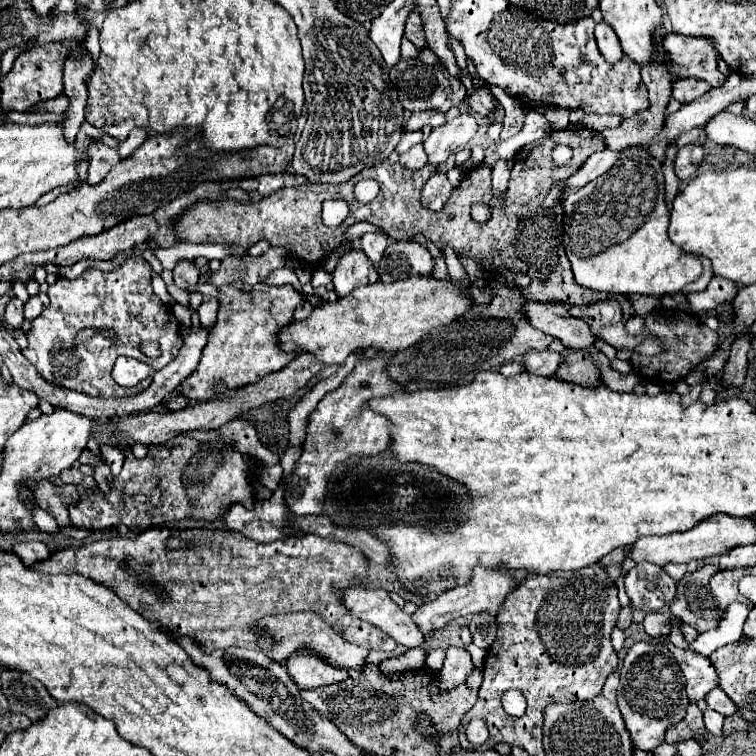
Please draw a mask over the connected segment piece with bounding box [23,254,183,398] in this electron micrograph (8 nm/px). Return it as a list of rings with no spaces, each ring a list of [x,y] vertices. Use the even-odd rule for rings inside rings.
[[[135,254],[127,258],[125,264],[115,272],[87,268],[79,278],[59,278],[53,286],[49,286],[47,294],[51,306],[33,320],[33,328],[27,334],[29,346],[23,350],[23,356],[47,382],[99,398],[137,394],[137,390],[143,390],[151,384],[151,376],[147,376],[133,388],[119,386],[111,376],[117,356],[123,354],[147,362],[155,370],[161,370],[177,356],[179,348],[183,346],[183,340],[177,334],[179,324],[175,316],[171,326],[171,310],[155,296],[151,288],[151,266],[143,256]],[[131,282],[135,282],[135,286]],[[81,328],[95,330],[93,338],[81,348],[69,348],[69,342],[75,342],[75,334]],[[105,330],[113,330],[115,342],[103,334]],[[145,340],[153,340],[159,344],[159,358],[151,360],[141,352],[141,342]]]

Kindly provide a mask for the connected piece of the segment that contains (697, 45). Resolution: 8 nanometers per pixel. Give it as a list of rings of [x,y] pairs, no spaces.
[[[669,32],[665,36],[665,50],[669,50],[675,60],[671,70],[673,76],[691,76],[711,86],[723,86],[727,76],[717,70],[719,52],[709,38]]]

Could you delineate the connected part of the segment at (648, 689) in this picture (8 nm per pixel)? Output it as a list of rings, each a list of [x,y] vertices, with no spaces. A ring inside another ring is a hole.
[[[657,642],[633,644],[619,668],[619,674],[621,684],[617,690],[617,700],[633,744],[641,750],[653,750],[665,742],[665,730],[685,716],[689,706],[685,694],[685,676],[681,674],[677,662],[673,662],[671,652]]]

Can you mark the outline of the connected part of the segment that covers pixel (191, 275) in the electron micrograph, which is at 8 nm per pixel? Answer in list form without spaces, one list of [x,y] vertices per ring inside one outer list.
[[[179,260],[177,266],[173,268],[173,280],[175,280],[175,286],[189,290],[199,280],[199,268],[193,266],[191,260]]]

